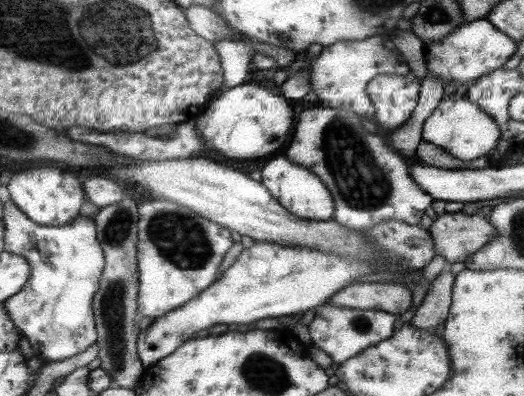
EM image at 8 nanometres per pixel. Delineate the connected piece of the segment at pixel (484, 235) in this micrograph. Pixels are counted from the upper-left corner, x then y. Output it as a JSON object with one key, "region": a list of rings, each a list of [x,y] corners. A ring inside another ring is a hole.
{"region":[[[462,210],[438,216],[428,233],[434,238],[436,254],[443,256],[448,266],[465,262],[498,236],[496,227],[486,216],[481,213],[466,215]]]}

